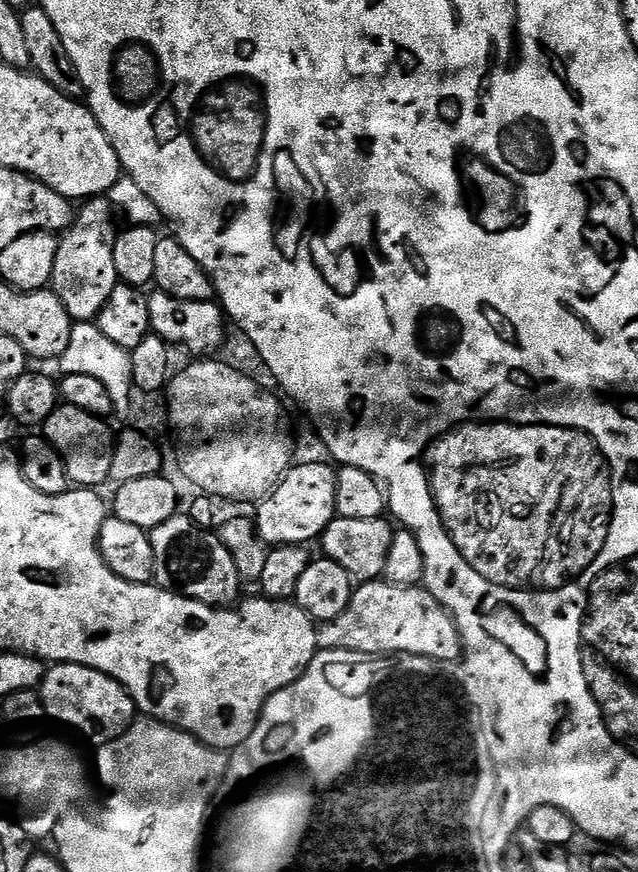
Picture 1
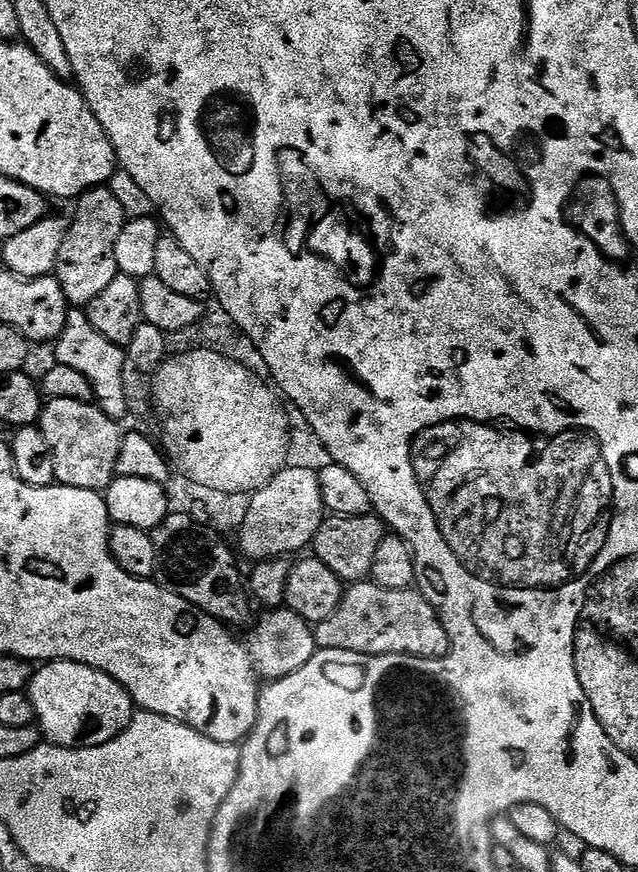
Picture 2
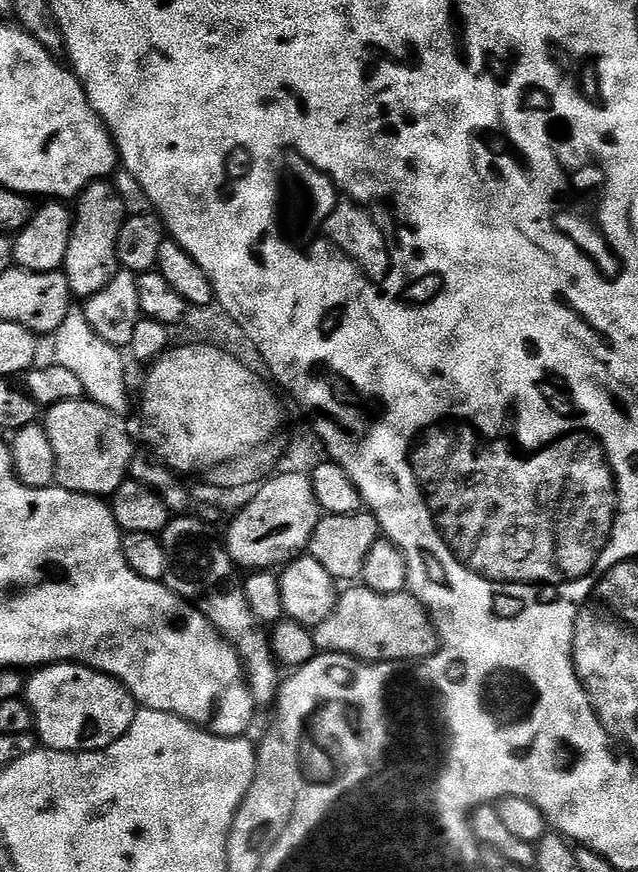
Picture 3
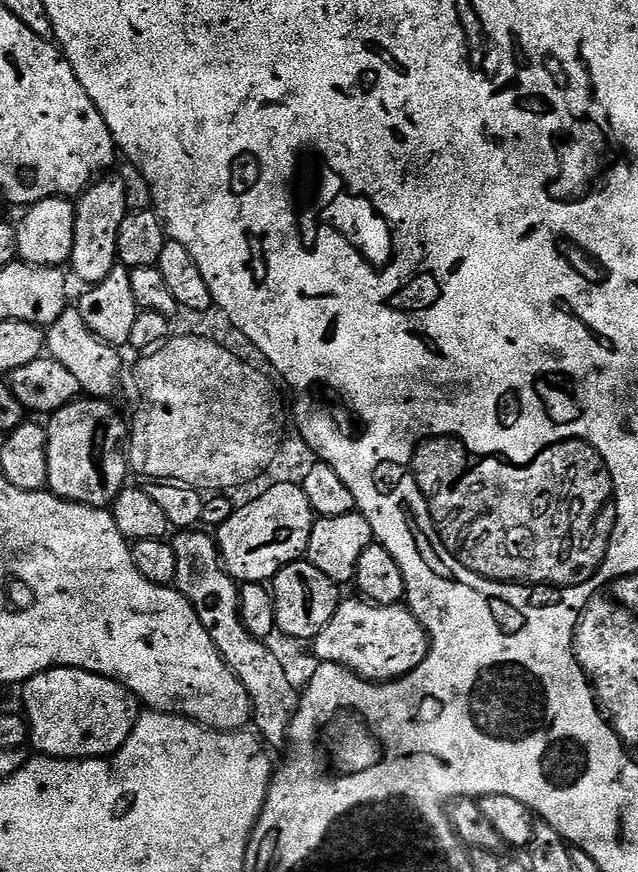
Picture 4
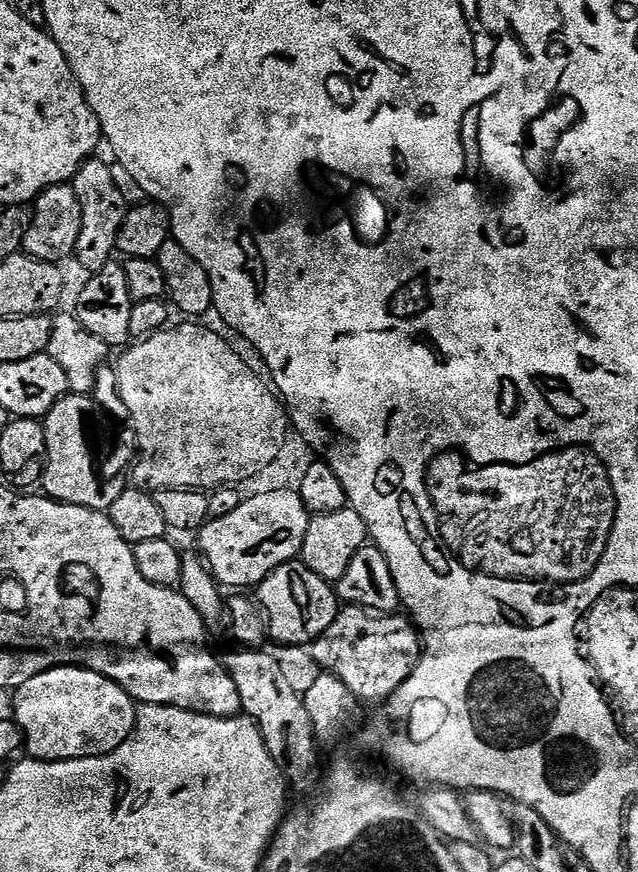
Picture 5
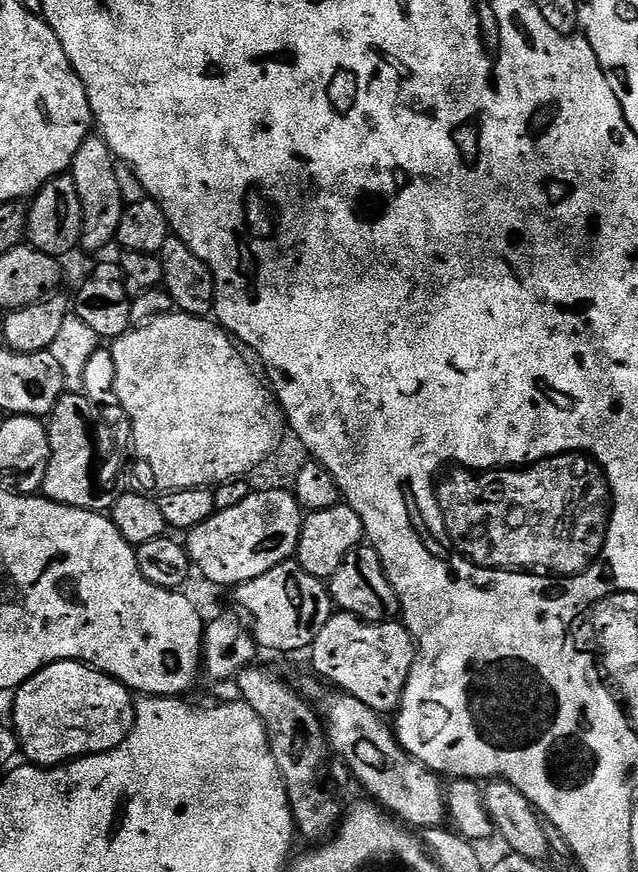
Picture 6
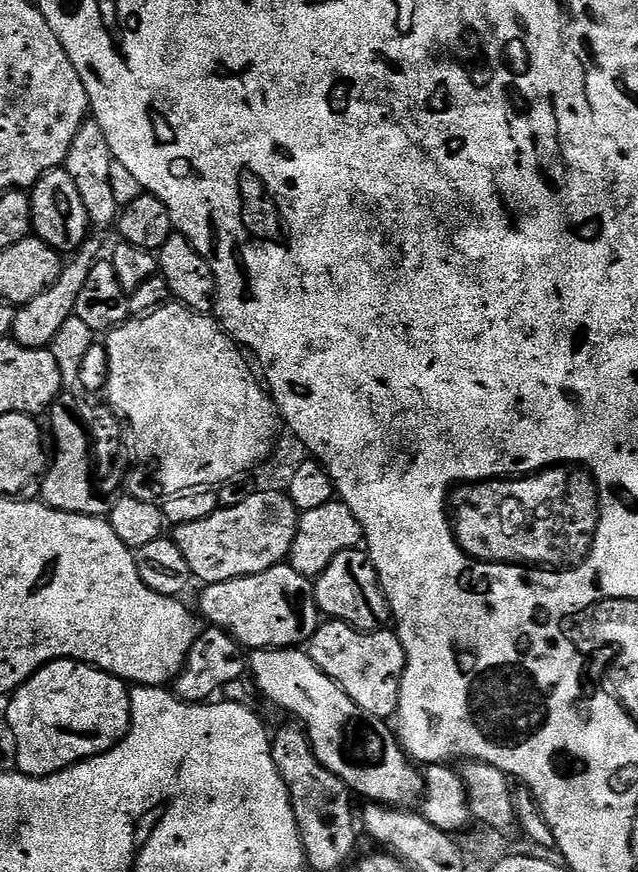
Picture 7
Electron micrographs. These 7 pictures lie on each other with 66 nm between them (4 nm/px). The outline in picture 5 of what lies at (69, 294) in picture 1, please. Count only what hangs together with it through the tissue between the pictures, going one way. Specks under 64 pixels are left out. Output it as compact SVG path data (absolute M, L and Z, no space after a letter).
M93 158L84 161L84 165L78 170L76 177L70 181L70 187L78 194L78 202L82 206L82 234L78 234L74 260L77 260L82 267L89 268L87 271L92 274L99 272L102 266L106 266L113 259L116 252L118 230L122 226L130 207L128 199L122 194L122 190L118 190L118 182L114 182L112 170L113 165L111 163L107 164L104 160Z

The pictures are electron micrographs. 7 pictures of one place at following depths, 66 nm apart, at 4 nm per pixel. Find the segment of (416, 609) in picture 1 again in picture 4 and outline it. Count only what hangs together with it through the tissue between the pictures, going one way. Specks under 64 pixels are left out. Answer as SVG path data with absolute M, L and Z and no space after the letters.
M363 598L341 599L334 618L310 641L317 661L341 664L349 672L357 672L361 680L383 682L396 680L419 668L428 656L428 631L418 622L412 609L399 604L373 604Z

